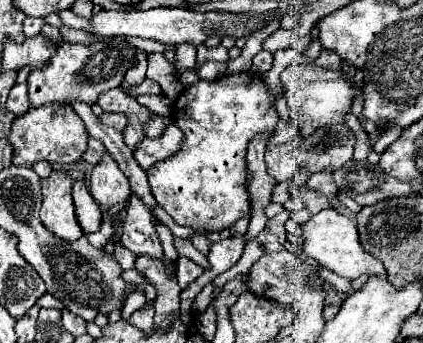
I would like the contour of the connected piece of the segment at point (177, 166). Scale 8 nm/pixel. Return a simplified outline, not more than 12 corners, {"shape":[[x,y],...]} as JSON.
{"shape":[[257,73],[185,87],[147,171],[177,225],[249,213],[245,153],[279,117]]}

